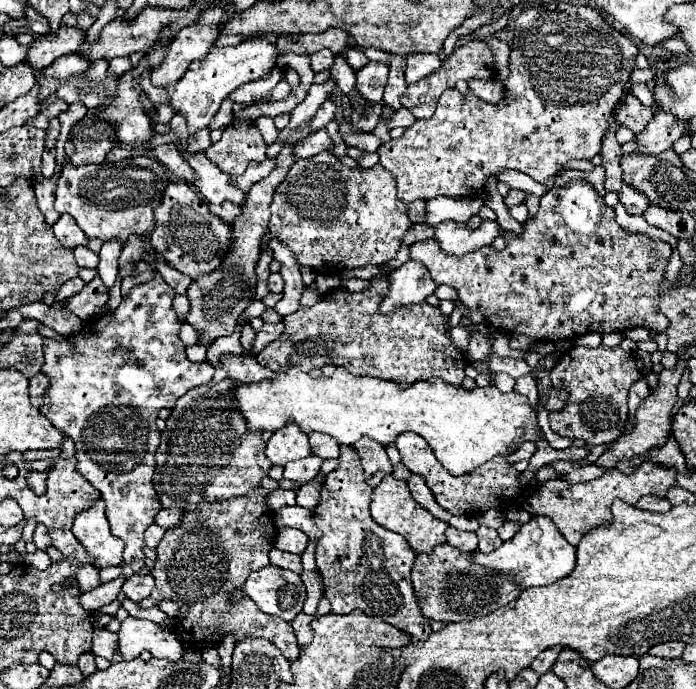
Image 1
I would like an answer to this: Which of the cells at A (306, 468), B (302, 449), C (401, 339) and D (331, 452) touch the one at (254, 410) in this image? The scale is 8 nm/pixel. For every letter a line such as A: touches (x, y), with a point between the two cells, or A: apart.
A: apart
B: touches (295, 424)
C: touches (395, 380)
D: touches (325, 434)

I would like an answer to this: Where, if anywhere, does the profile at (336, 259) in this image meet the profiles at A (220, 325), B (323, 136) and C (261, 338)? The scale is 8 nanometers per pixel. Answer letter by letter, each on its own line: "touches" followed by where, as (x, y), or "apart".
A: touches (273, 197)
B: touches (314, 154)
C: apart

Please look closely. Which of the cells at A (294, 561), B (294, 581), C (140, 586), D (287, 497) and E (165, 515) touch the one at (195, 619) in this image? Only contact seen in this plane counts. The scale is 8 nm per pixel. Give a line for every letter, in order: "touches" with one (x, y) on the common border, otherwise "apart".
A: touches (268, 554)
B: touches (265, 612)
C: touches (151, 589)
D: touches (266, 504)
E: touches (180, 524)

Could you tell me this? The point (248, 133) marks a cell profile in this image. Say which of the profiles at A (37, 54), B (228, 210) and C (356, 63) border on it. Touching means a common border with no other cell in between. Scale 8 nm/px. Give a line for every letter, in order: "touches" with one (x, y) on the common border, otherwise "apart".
A: apart
B: apart
C: apart

